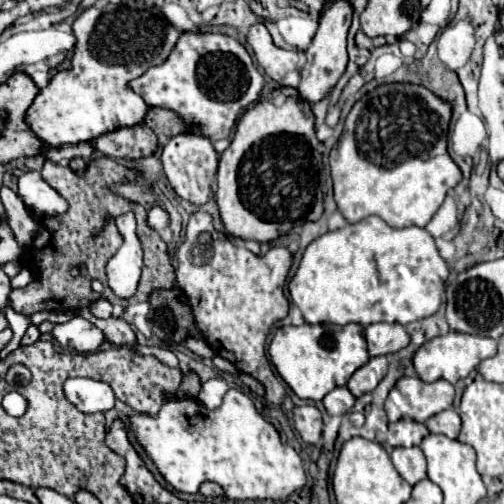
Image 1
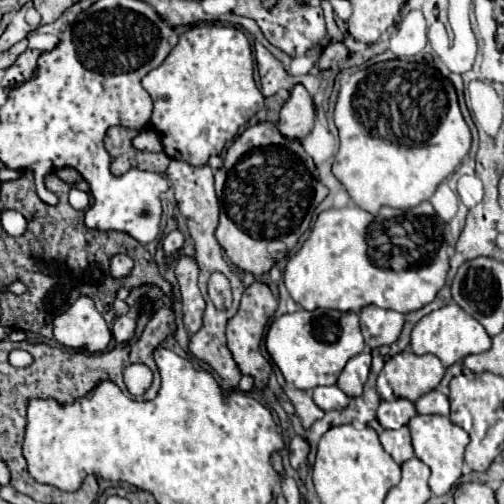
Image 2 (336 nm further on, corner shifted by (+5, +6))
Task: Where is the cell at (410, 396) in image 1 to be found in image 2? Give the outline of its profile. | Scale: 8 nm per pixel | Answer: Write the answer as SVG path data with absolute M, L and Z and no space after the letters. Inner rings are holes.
M403 350L385 362L376 389L381 400L407 398L415 402L419 396L437 388L443 374L445 366L437 356L417 356L411 350Z

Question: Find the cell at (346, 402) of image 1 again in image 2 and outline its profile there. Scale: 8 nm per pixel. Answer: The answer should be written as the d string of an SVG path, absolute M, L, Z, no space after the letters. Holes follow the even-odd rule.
M317 386L311 392L315 404L321 410L343 410L349 404L349 396L339 390L339 386Z

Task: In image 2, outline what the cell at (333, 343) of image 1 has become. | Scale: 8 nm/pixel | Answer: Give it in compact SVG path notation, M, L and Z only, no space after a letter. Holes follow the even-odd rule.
M297 310L283 314L269 326L265 346L285 380L299 390L313 390L317 386L335 384L347 360L365 350L359 316L355 312L339 310Z

